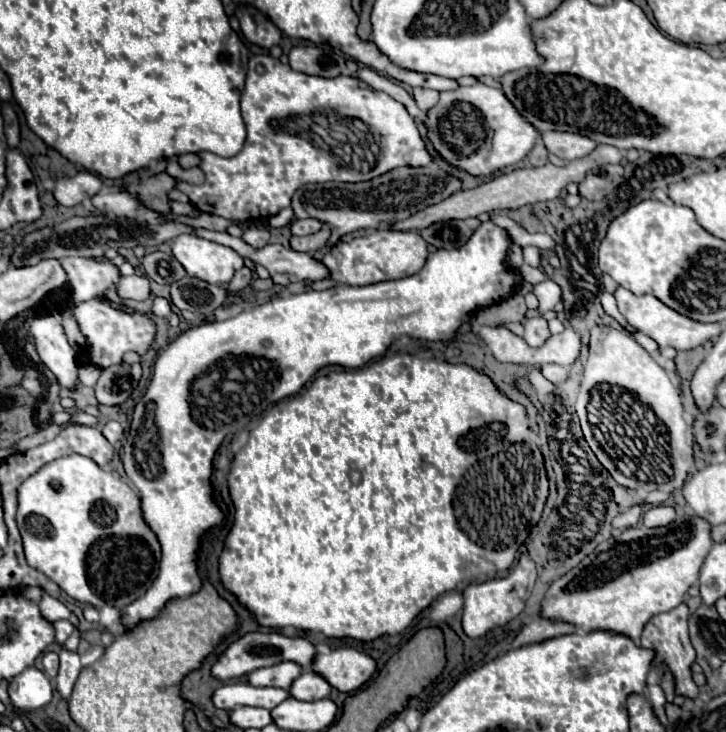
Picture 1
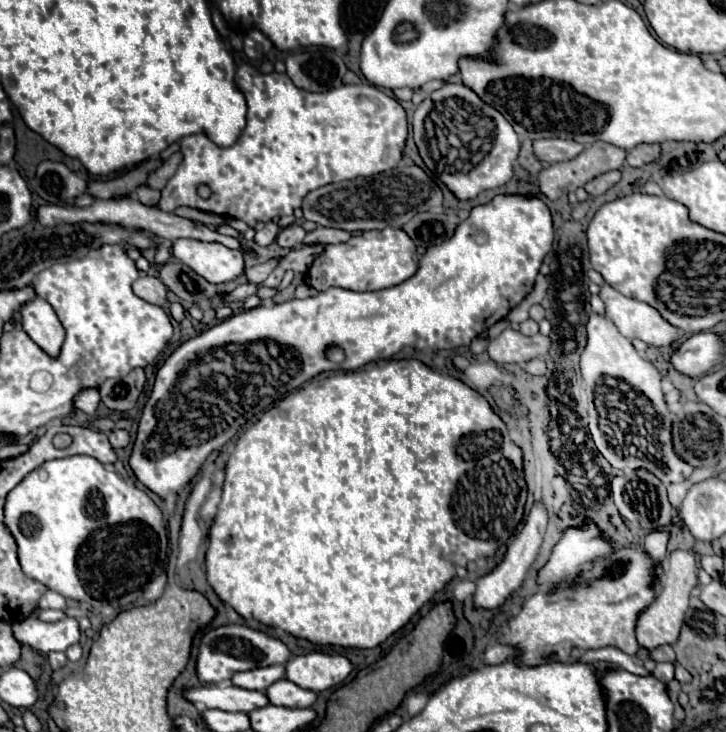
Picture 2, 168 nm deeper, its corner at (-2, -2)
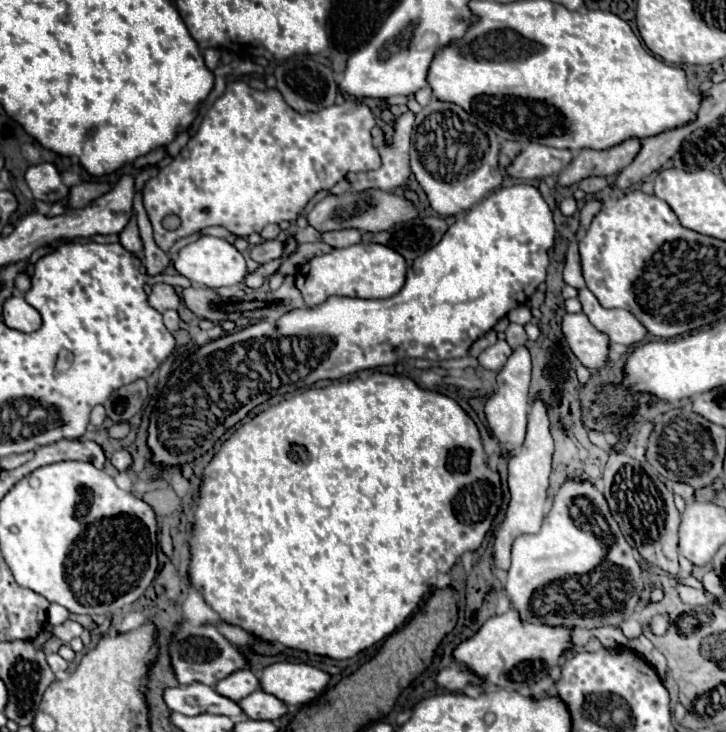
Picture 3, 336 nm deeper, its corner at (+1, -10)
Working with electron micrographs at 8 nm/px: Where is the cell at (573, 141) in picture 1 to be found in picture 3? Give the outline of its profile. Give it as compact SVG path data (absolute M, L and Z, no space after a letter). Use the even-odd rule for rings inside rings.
M528 144L528 148L518 154L512 166L506 168L506 172L514 178L534 180L562 172L570 164L570 160L572 152L568 150L548 148L542 144Z

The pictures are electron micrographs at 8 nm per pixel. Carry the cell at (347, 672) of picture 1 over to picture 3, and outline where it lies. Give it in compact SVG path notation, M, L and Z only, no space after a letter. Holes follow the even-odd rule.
M278 662L264 668L260 686L262 690L284 700L288 706L302 706L316 700L326 690L330 674L310 664Z

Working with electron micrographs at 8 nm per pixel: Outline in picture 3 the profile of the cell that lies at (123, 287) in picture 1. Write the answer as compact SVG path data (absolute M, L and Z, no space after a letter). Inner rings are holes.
M154 284L152 292L148 294L148 304L158 312L164 312L168 308L176 310L180 304L180 296L168 284Z

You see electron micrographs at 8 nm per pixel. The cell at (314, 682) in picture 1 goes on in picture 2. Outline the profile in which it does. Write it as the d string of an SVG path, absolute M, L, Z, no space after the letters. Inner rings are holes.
M277 680L265 692L267 692L269 704L285 706L285 708L309 708L309 706L313 706L313 702L317 698L315 692L303 690L289 680Z

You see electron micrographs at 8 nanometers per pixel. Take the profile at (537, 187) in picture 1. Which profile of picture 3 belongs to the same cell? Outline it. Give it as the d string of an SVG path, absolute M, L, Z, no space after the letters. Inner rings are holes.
M626 140L616 148L608 150L580 150L580 154L558 174L556 184L562 188L570 188L584 178L590 176L616 176L622 168L626 168L640 150L640 140Z

